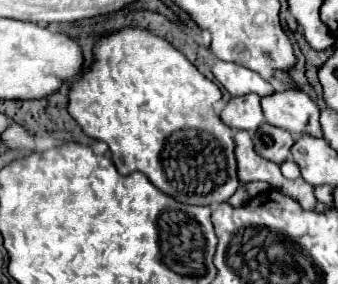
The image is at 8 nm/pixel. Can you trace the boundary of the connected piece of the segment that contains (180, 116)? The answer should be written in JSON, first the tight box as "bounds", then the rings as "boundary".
{"bounds":[68,29,240,205],"boundary":[[[122,29],[110,37],[102,37],[98,41],[98,45],[94,47],[94,65],[92,65],[92,71],[88,75],[82,75],[80,81],[76,81],[70,89],[70,103],[68,103],[68,111],[70,115],[76,119],[76,123],[82,127],[82,131],[98,141],[104,141],[108,147],[110,147],[110,153],[112,153],[112,161],[118,169],[120,175],[130,175],[134,171],[140,171],[144,173],[150,183],[154,183],[156,189],[160,189],[162,193],[174,197],[176,201],[180,203],[186,203],[186,205],[214,205],[214,203],[224,203],[228,201],[234,191],[240,187],[240,179],[238,179],[238,171],[236,171],[236,157],[234,157],[234,139],[230,139],[230,127],[224,125],[214,109],[214,103],[218,103],[222,99],[222,93],[220,89],[210,81],[206,79],[178,49],[174,49],[166,39],[162,37],[156,37],[152,35],[150,31],[144,31],[144,29]]]}

